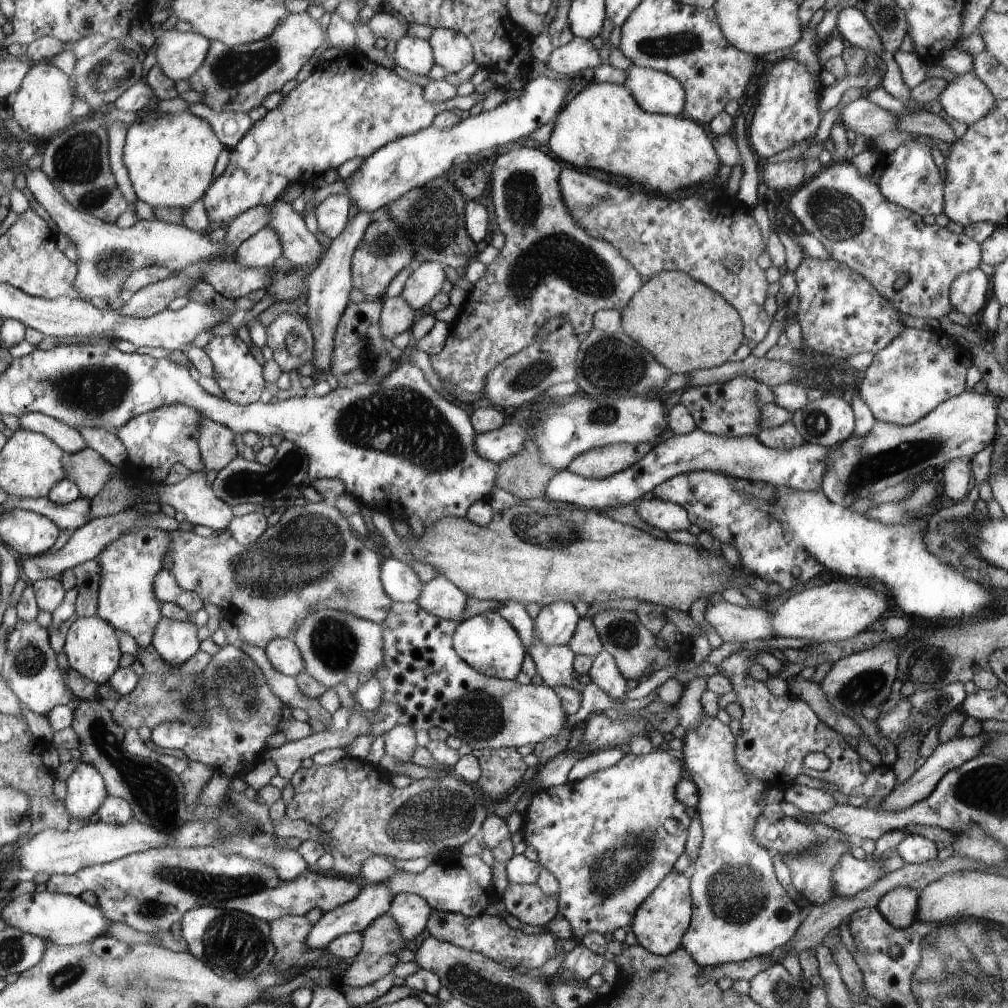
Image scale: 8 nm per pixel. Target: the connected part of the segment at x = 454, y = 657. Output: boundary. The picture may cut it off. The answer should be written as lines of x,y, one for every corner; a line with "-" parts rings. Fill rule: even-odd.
394,602
390,614
381,626
384,630
385,660
382,660
380,671
366,678
378,678
378,682
382,684
382,704
372,712
365,712
365,718
372,724
372,734
360,734
348,746
347,756
367,761
366,757
378,734
384,735
400,725
426,732
432,727
442,728
450,736
466,742
473,750
495,750
503,747
518,749
527,744
538,745
550,736
558,736
566,728
569,715
562,708
562,702
552,687
542,682
538,685
518,684
516,680
488,677
470,668
452,648
456,622
434,616
416,602

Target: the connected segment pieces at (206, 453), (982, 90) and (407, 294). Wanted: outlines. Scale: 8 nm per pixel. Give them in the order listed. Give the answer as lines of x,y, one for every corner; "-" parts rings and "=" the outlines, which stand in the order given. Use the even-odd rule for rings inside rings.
202,414
198,426
198,442
204,466
208,471
223,470
234,458
237,458
237,448
234,443
235,434
224,424
218,424
=
973,72
958,75
956,80
948,83
948,88
938,98
938,102
943,108
943,115
948,115
960,123
967,124
967,126
972,126
978,120
982,120
984,116
988,116
994,110
996,101
996,97
988,90
986,84
=
424,261
415,267
400,294
412,310
422,310
442,291
444,281
448,279
445,268
437,261

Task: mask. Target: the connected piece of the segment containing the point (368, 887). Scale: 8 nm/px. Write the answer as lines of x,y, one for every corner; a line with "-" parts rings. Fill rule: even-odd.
367,882
363,883
362,892
358,894
357,899
352,900
350,903
342,904
342,907
334,908
331,912
324,912
316,924
313,925
310,930
306,942
310,948
314,950
320,950
320,948
326,948
326,946
337,938
349,933
361,933
368,927
378,916
384,916
389,914
392,900
395,896
392,896
390,888
382,882

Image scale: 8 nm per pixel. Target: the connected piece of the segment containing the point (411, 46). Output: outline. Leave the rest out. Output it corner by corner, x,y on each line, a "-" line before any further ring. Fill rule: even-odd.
407,35
397,41
393,58
397,66
418,76
428,75
436,64
429,40
410,38

